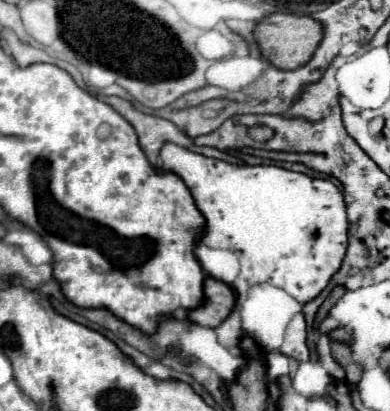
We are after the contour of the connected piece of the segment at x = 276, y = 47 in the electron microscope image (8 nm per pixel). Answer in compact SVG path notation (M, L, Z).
M272 13L258 23L258 27L254 29L254 35L260 43L260 51L266 61L270 61L278 69L298 69L312 59L318 45L322 43L324 25L310 15Z

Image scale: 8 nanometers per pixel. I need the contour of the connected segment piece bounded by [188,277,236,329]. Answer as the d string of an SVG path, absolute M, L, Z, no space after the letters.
M208 277L204 281L204 297L206 297L204 307L188 311L188 317L202 327L216 329L220 323L226 321L226 317L230 315L230 311L236 305L234 291L226 283L214 279L214 277Z

